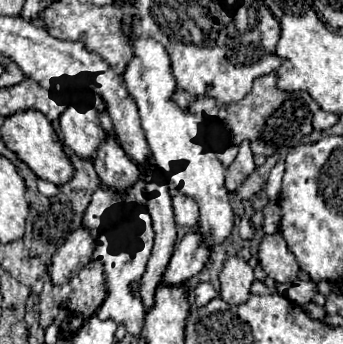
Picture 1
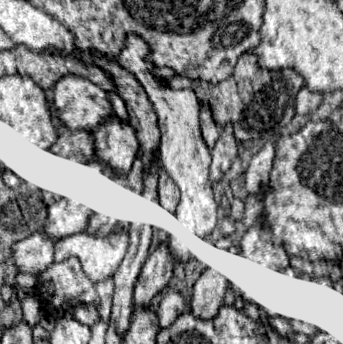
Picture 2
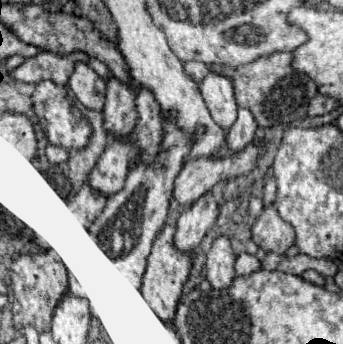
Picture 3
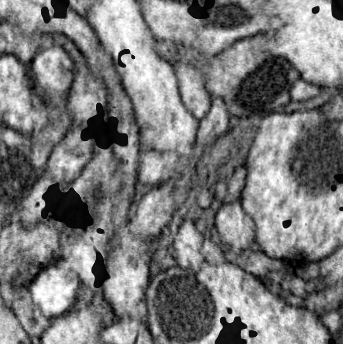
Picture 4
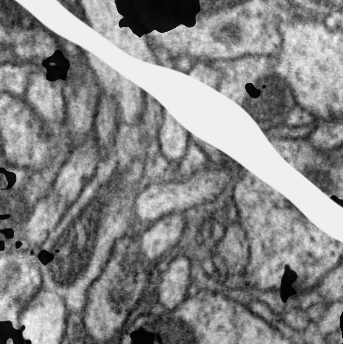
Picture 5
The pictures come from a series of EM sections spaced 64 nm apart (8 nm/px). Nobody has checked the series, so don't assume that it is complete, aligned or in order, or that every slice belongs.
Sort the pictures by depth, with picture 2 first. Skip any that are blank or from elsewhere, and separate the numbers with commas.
2, 1, 4, 3, 5

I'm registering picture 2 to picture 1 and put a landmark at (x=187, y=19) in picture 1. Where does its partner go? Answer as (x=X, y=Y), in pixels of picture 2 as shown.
(x=172, y=7)

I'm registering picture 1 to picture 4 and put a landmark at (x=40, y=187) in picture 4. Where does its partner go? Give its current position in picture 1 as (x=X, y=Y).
(x=83, y=230)

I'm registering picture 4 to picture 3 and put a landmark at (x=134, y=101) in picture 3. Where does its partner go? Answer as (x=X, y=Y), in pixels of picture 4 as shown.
(x=104, y=78)

